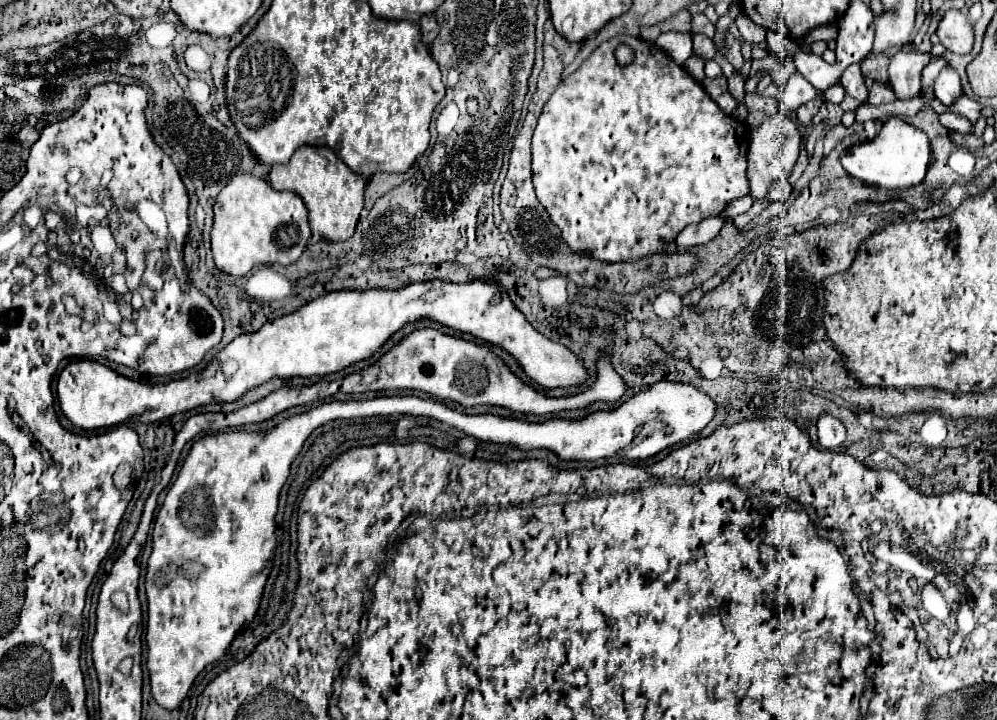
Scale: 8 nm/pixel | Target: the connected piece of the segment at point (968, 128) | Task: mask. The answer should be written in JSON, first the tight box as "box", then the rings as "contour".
{"box":[940,111,974,135],"contour":[[[954,111],[942,113],[942,115],[940,115],[940,121],[942,121],[942,125],[948,127],[950,131],[956,131],[956,133],[962,133],[962,135],[972,133],[972,129],[974,129],[974,121],[966,119],[964,115],[954,113]]]}

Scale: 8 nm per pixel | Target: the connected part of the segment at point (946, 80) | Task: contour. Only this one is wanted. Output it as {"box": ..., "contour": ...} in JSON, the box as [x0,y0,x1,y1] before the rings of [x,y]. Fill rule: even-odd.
{"box":[934,67,962,105],"contour":[[[944,67],[934,83],[934,93],[944,105],[952,105],[962,95],[960,75],[952,67]]]}

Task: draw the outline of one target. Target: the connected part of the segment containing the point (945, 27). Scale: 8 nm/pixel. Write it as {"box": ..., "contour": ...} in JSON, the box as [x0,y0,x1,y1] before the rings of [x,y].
{"box":[938,9,974,53],"contour":[[[950,9],[938,25],[940,43],[952,53],[970,53],[974,45],[974,27],[962,11]]]}

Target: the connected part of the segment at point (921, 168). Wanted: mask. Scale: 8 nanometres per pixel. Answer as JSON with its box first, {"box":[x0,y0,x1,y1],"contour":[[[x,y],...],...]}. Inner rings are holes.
{"box":[842,117,932,189],"contour":[[[890,117],[872,141],[850,147],[842,155],[842,165],[854,179],[860,179],[868,185],[878,185],[884,189],[906,189],[922,183],[930,165],[930,157],[932,147],[928,135],[922,129],[906,123],[902,117]]]}

